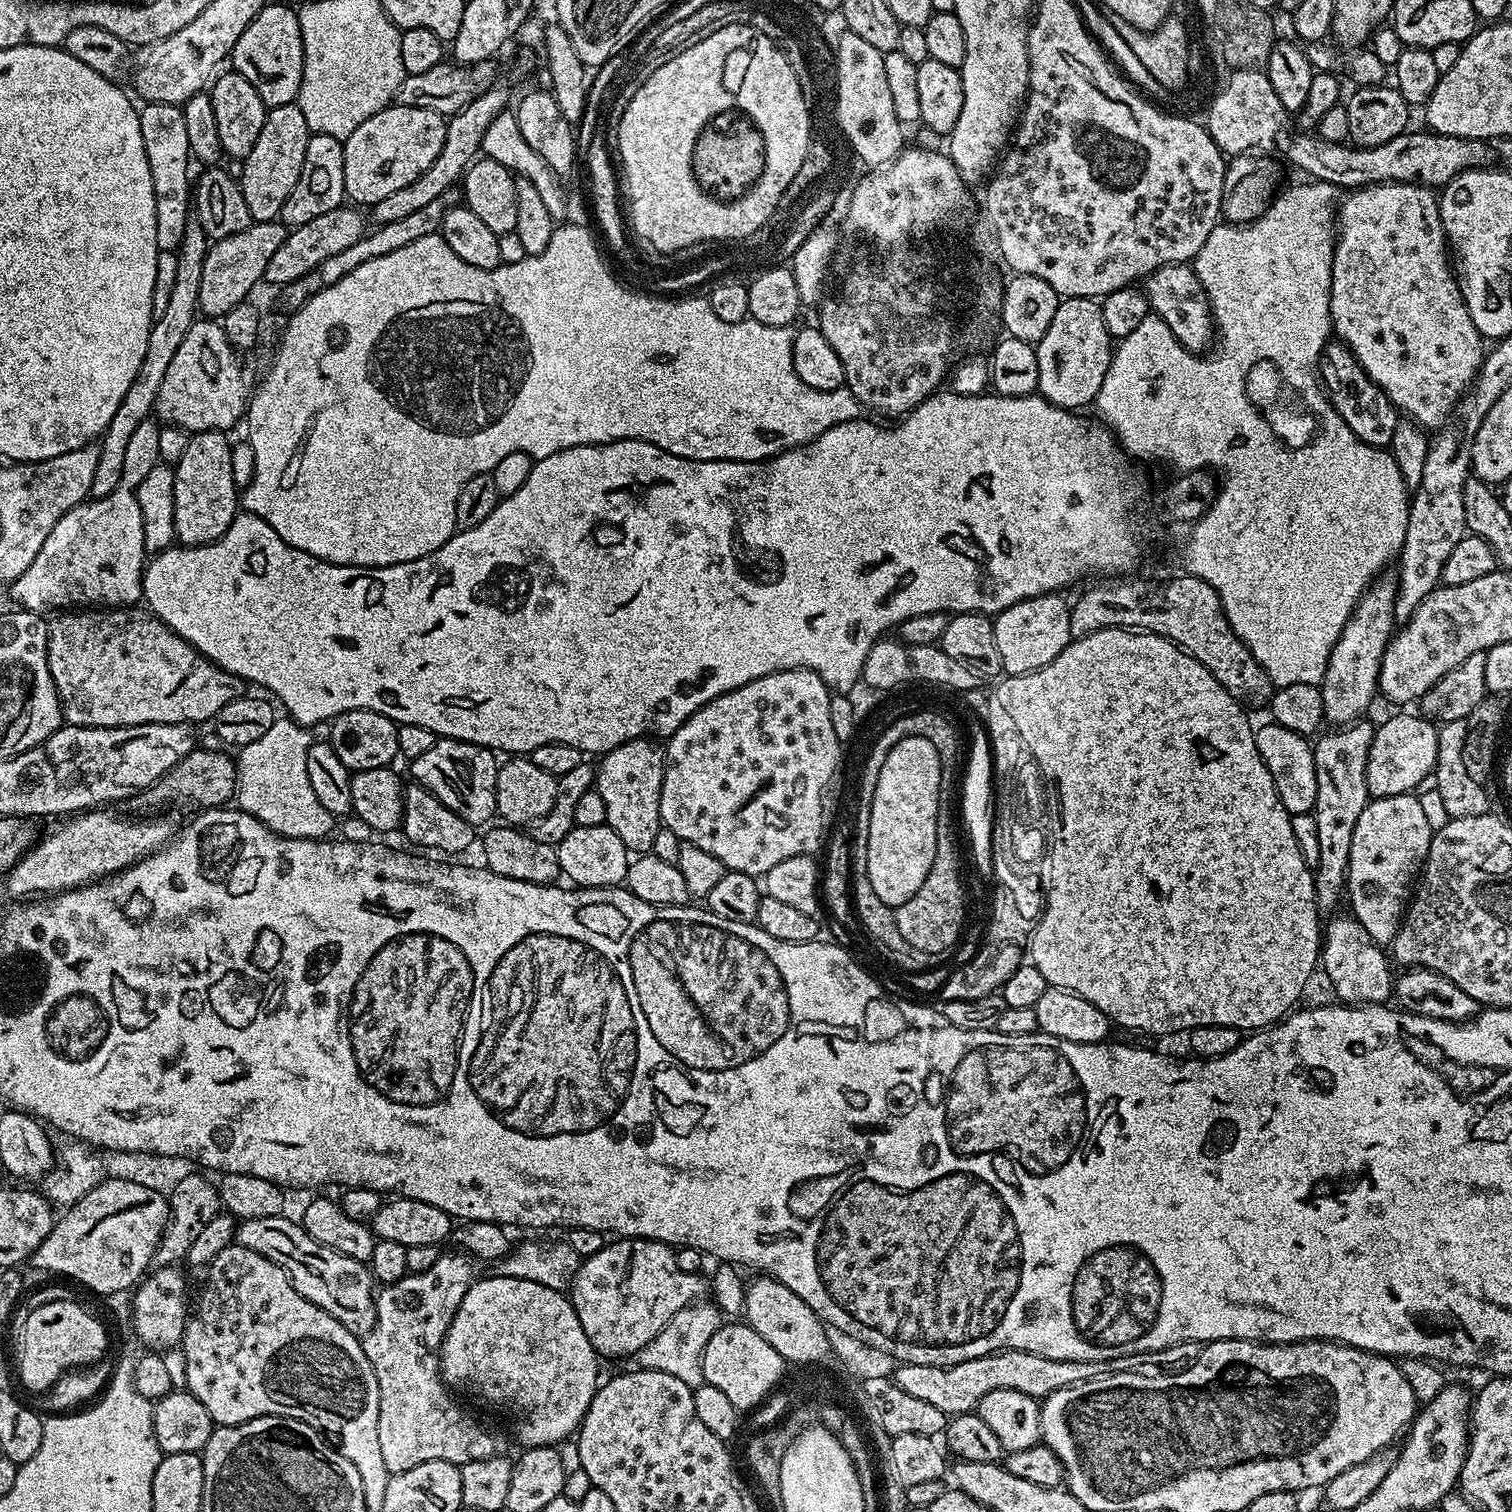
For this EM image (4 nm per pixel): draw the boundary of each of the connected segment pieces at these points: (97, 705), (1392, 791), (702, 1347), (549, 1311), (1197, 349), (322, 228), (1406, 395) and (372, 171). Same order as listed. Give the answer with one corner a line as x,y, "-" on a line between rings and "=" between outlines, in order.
140,606
113,607
111,610
68,610
55,621
51,621
48,629
48,665
50,678
54,678
56,693
60,699
60,710
63,719
70,724
77,724
83,728
125,728
135,724
191,724
199,726
200,723
211,721
213,716
226,706
226,702
234,702
245,695
246,684
239,676
222,670
217,664
210,663
205,656
193,646
187,644
182,637
174,634
170,626
166,626
158,617
=
1400,710
1397,716
1375,725
1376,733
1370,746
1370,758
1366,762
1366,786
1369,797
1394,796
1401,791
1415,793
1418,782
1436,771
1438,758
1438,728
1431,720
1419,714
1411,716
1408,710
=
693,1302
687,1304
682,1310
678,1310
678,1314
674,1314
674,1318
670,1318
670,1322
666,1322
666,1326
662,1326
662,1330
658,1330
658,1334
654,1334
654,1338
650,1338
646,1346
642,1346
638,1354
640,1368
670,1374
686,1382
686,1386
692,1389
704,1383
702,1354
706,1350
706,1342
710,1342
710,1338
714,1338
714,1334
720,1329
722,1313
715,1303
700,1303
=
499,1274
488,1276
485,1280
473,1279
472,1285
466,1290
466,1294
446,1330
438,1353
440,1379
449,1386
457,1384
458,1387
465,1388
466,1391
473,1392
474,1395
481,1396
482,1399
489,1400
490,1403
497,1404
500,1408
513,1408
521,1416
521,1420
516,1424
516,1436
521,1440
521,1445
529,1448
547,1448
559,1445
563,1441
567,1441
579,1429
580,1421
584,1419
586,1410
596,1393
598,1381
601,1379
600,1364
602,1364
601,1357
596,1355
594,1346
590,1346
590,1338
586,1338
586,1330
582,1330
582,1322
578,1322
578,1314
574,1310
571,1299
565,1293
550,1290
550,1286
542,1286
538,1282
=
1188,264
1162,266
1143,281
1142,291
1148,300
1149,309
1162,322
1166,322
1166,326
1170,326
1174,338
1178,338
1178,342
1186,350
1200,354
1213,343
1212,305
1208,303
1208,296
1200,285
1200,277
1196,275
1195,267
=
341,206
330,210
330,214
322,214
322,218
313,218
302,226
291,229
287,238
278,246
278,250
270,258
270,263
264,271
263,283
283,286
292,284
308,272
315,272
316,268
326,258
334,258
334,254
342,254
342,250
349,249
366,235
364,216
359,207
=
1367,184
1365,188
1358,188
1349,191
1347,195
1339,201
1338,204
1338,231
1332,249
1332,281
1330,282
1330,314
1332,315
1332,330
1338,337
1339,343
1345,344
1348,349
1354,354
1356,361
1362,366
1362,370
1366,370
1366,374
1372,379
1376,385
1386,394
1388,401
1392,403
1396,409
1401,413
1404,412
1409,421
1415,422
1421,429
1435,430
1448,419
1451,411
1455,408
1456,404
1460,401
1461,396
1468,391
1472,386
1472,381
1480,373
1480,365
1483,364
1486,355
1486,344
1482,339
1480,332
1474,326
1474,322
1470,318
1470,310
1466,310
1466,302
1460,293
1460,286
1457,277
1454,275
1453,265
1450,263
1450,249
1448,246
1448,236
1444,233
1442,226
1442,214
1440,213
1440,198
1433,189
1426,188
1422,184
=
393,103
374,114
374,118
366,118
343,141
345,197
356,206
373,206
394,191
409,186
438,158
445,138
446,118
434,110

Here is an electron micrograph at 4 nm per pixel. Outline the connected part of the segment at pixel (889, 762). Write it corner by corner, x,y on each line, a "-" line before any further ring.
902,738
882,762
878,786
874,786
874,802
870,806
866,866
874,894
893,909
914,898
922,882
928,880
930,866
934,866
941,779
938,750
934,750
934,742
926,738

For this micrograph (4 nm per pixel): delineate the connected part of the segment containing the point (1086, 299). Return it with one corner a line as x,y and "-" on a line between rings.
1070,296
1061,299
1058,310
1054,310
1054,318
1046,334
1035,344
1038,354
1038,392
1050,403
1060,408
1080,410
1083,404
1091,405
1100,392
1102,378
1106,378
1106,370
1110,370
1114,338
1106,330
1106,321
1102,319
1099,303
1090,296

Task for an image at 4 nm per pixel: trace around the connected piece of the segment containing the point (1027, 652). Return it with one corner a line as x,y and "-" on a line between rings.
1049,594
1047,596
1026,598
1006,610
996,613
992,622
994,626
994,642
998,642
1000,667
1007,675
1021,676
1022,674
1037,672
1042,666
1054,662
1054,658
1058,658
1058,654
1062,654
1062,650
1072,643
1070,604
1067,599
1064,601
1062,597
1063,595
1060,594

